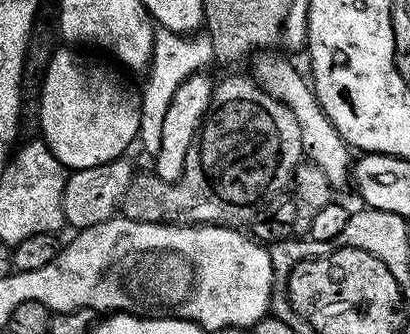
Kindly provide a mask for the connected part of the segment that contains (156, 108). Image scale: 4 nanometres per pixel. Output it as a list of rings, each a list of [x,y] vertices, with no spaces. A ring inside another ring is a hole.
[[[164,29],[156,32],[153,41],[153,60],[149,62],[145,79],[145,92],[140,92],[141,120],[139,121],[139,147],[156,157],[159,153],[159,141],[163,141],[163,117],[167,117],[167,109],[171,105],[171,97],[175,97],[175,89],[189,75],[196,75],[209,62],[214,62],[213,40],[208,37],[189,37],[177,35]]]

